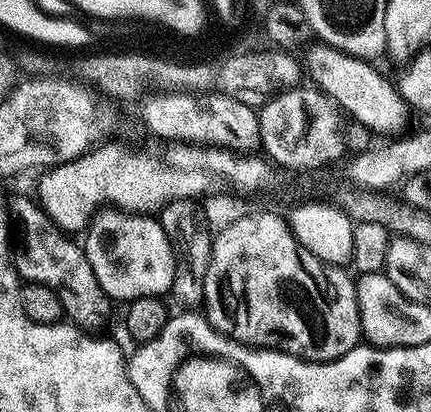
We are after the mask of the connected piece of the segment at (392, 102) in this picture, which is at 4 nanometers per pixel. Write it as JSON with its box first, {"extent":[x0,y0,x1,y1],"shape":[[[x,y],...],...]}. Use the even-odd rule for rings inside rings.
{"extent":[305,46,413,137],"shape":[[[315,46],[306,52],[308,53],[307,59],[305,58],[306,72],[309,77],[311,75],[314,86],[328,96],[340,112],[348,111],[361,126],[368,127],[375,135],[399,137],[408,130],[406,127],[411,115],[413,116],[412,108],[403,100],[403,94],[399,92],[398,86],[392,80],[390,83],[375,68],[374,62],[354,59],[352,55],[347,55],[335,47]]]}

